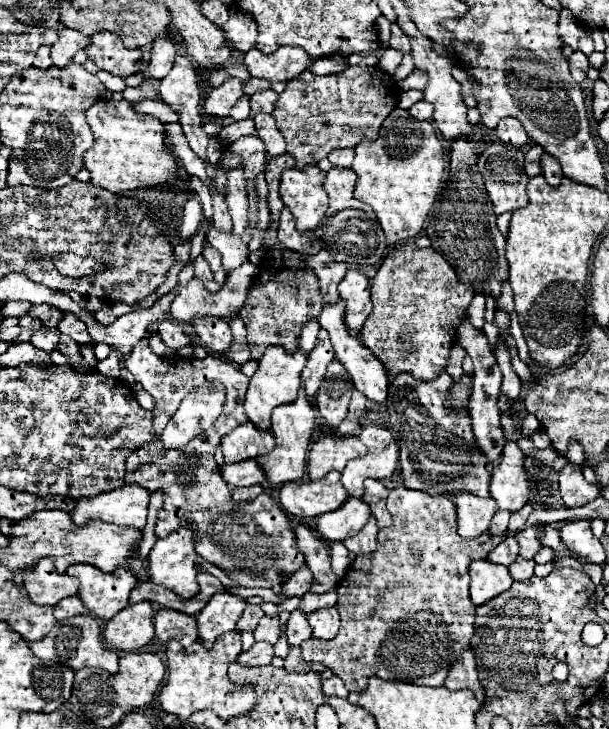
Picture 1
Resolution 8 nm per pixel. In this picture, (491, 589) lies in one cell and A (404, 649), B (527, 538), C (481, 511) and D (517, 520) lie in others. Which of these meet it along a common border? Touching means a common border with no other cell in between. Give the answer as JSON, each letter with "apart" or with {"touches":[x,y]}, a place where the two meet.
{"A":{"touches":[469,579]},"B":"apart","C":"apart","D":"apart"}

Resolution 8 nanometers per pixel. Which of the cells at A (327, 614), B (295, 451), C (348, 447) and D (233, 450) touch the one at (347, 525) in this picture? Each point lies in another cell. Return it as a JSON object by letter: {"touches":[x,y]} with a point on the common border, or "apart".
{"A":"apart","B":"apart","C":"apart","D":"apart"}

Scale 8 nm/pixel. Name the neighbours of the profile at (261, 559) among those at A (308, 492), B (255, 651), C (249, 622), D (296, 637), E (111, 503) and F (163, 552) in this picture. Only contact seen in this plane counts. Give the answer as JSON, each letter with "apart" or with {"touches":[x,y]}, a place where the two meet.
{"A":{"touches":[284,510]},"B":"apart","C":"apart","D":"apart","E":{"touches":[140,485]},"F":{"touches":[190,529]}}

